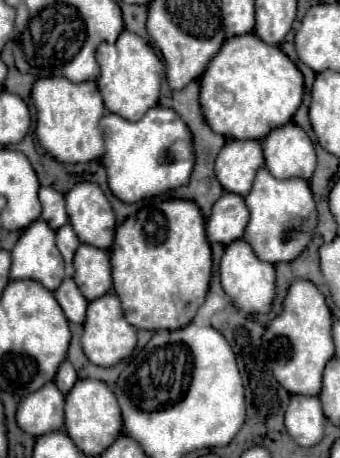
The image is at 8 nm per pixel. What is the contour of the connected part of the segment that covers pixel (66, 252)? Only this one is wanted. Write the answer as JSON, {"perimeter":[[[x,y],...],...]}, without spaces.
{"perimeter":[[[64,224],[60,230],[56,230],[56,246],[58,246],[58,250],[60,250],[62,256],[64,256],[66,274],[68,274],[68,276],[72,274],[72,256],[74,256],[74,252],[76,252],[78,244],[80,244],[80,242],[78,242],[78,238],[76,238],[76,234],[74,234],[74,230],[72,230],[70,224]]]}

